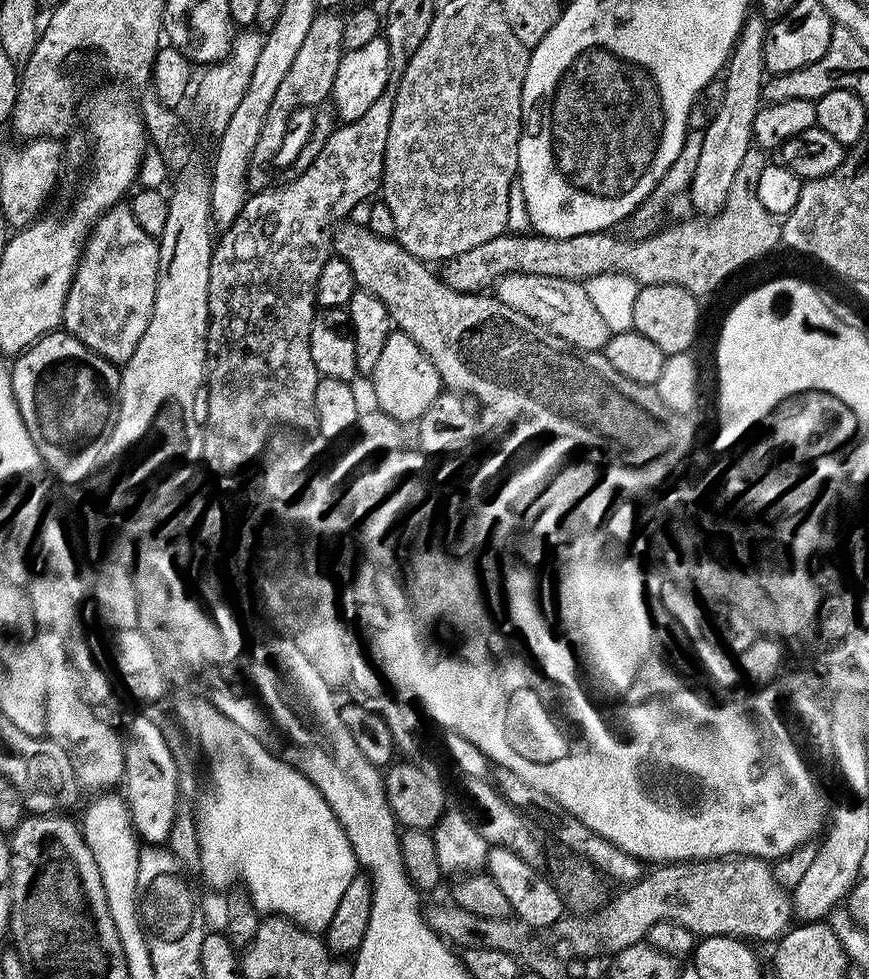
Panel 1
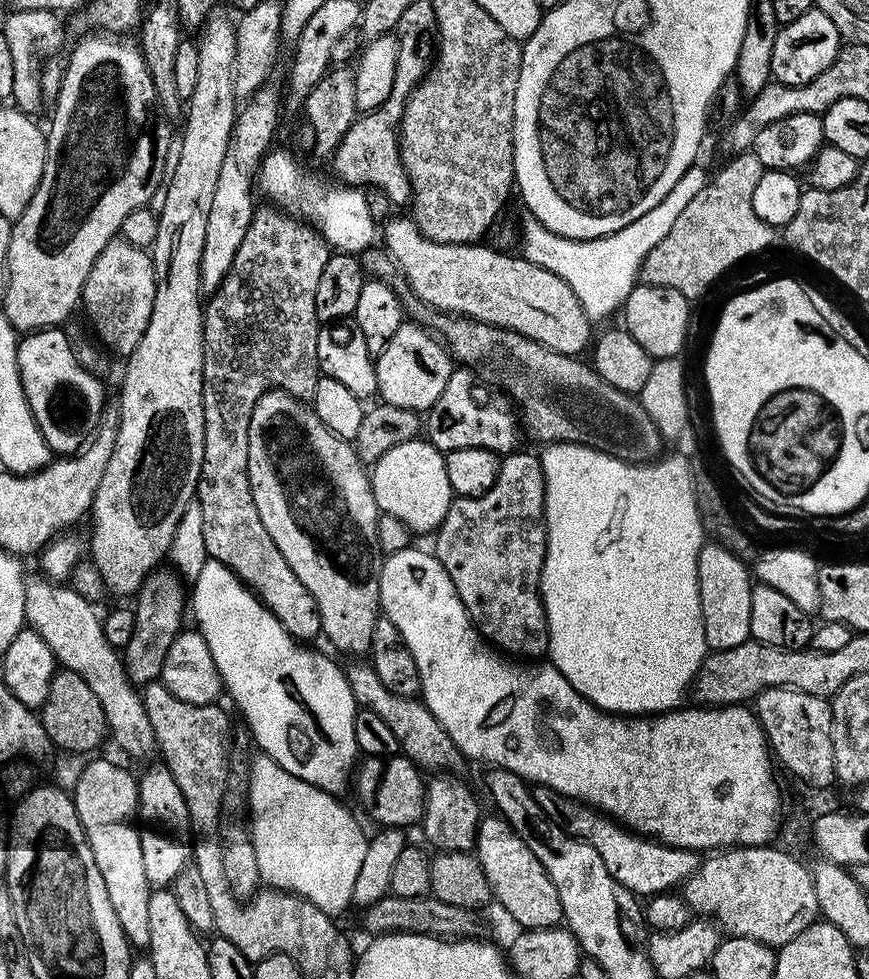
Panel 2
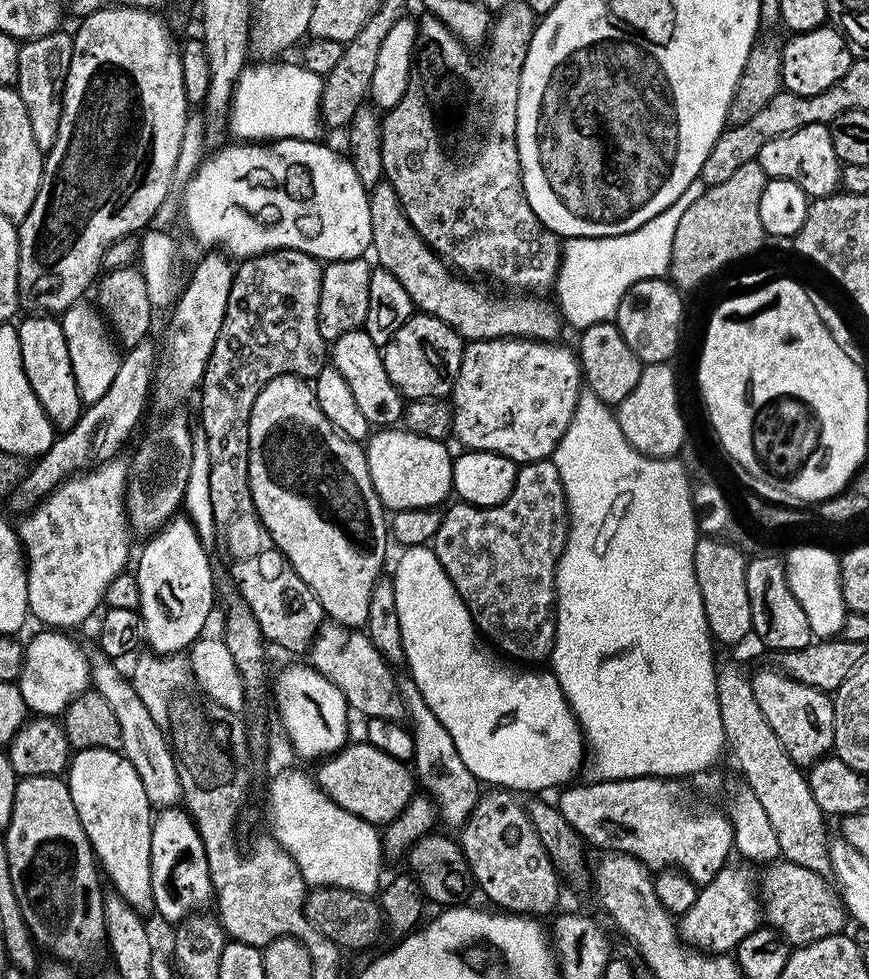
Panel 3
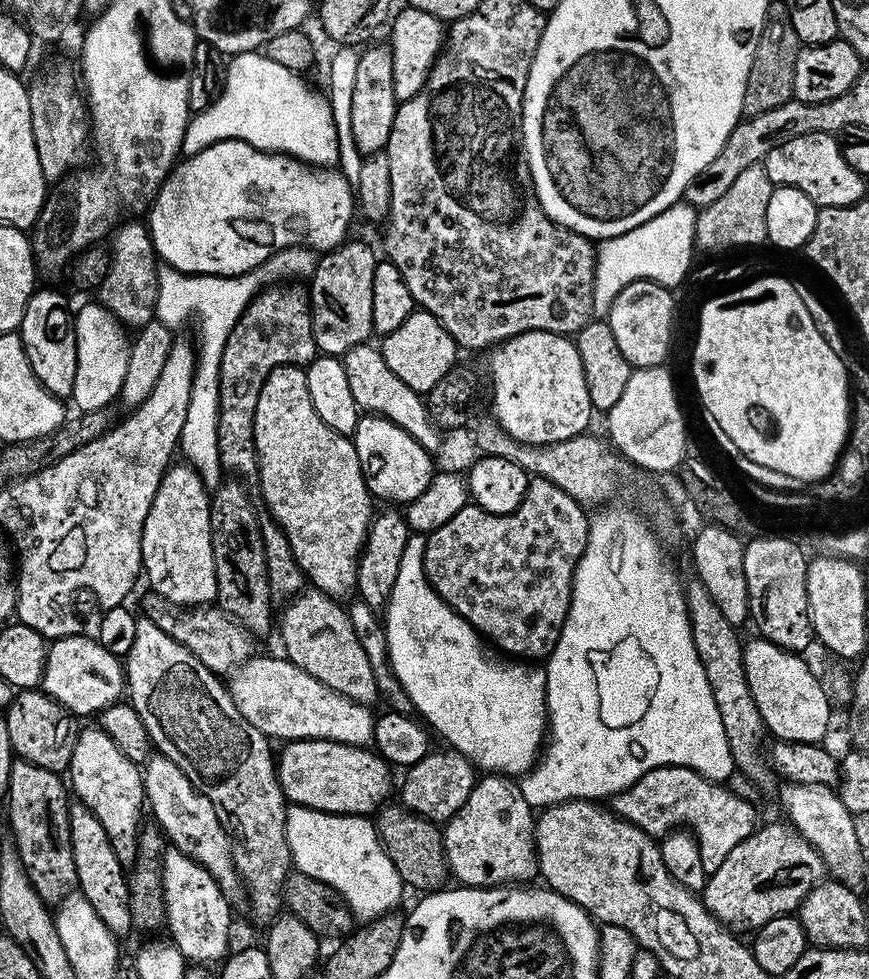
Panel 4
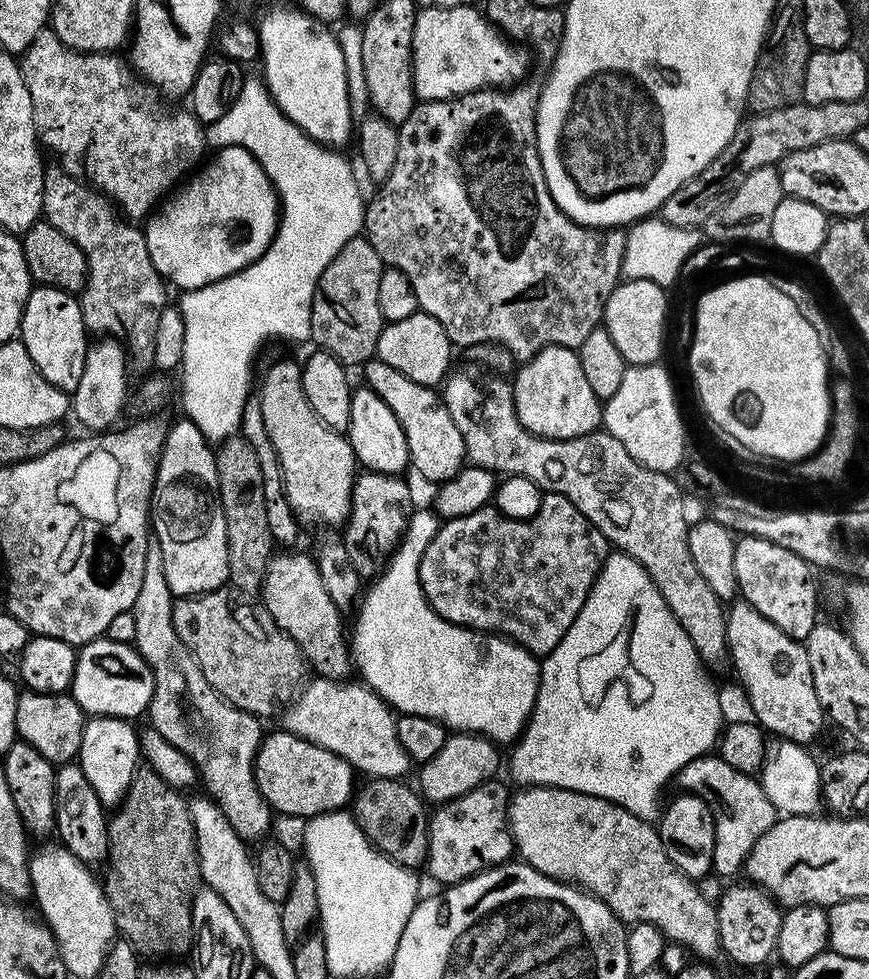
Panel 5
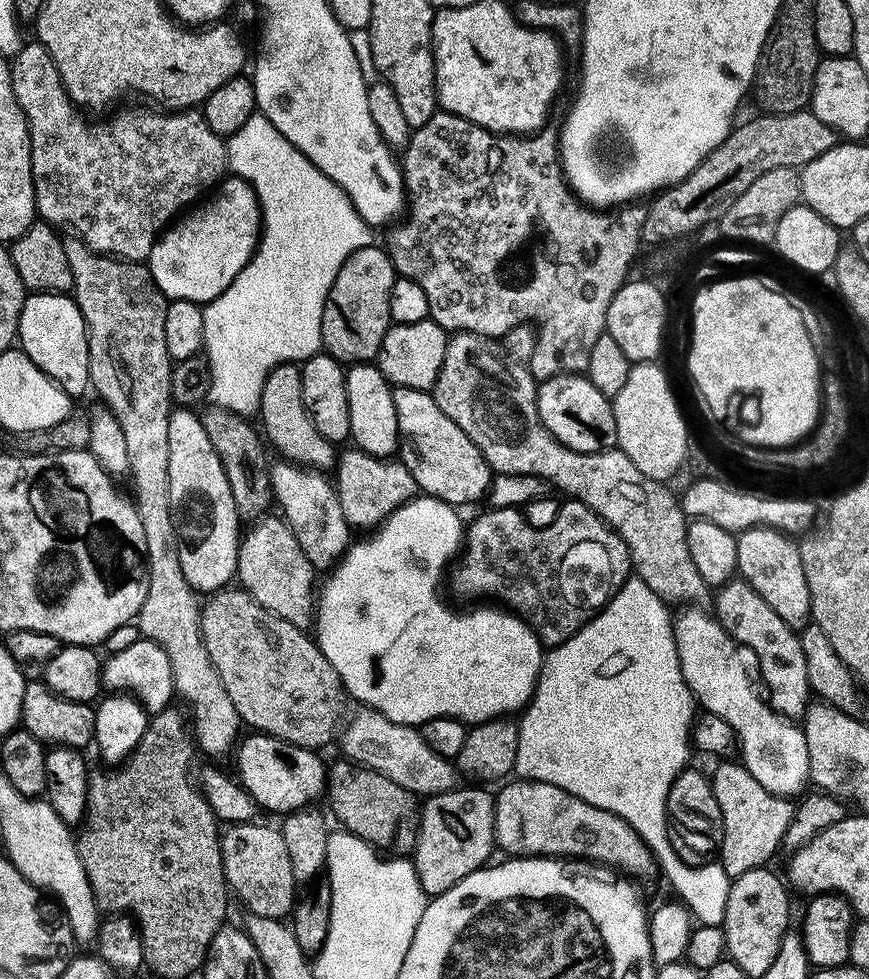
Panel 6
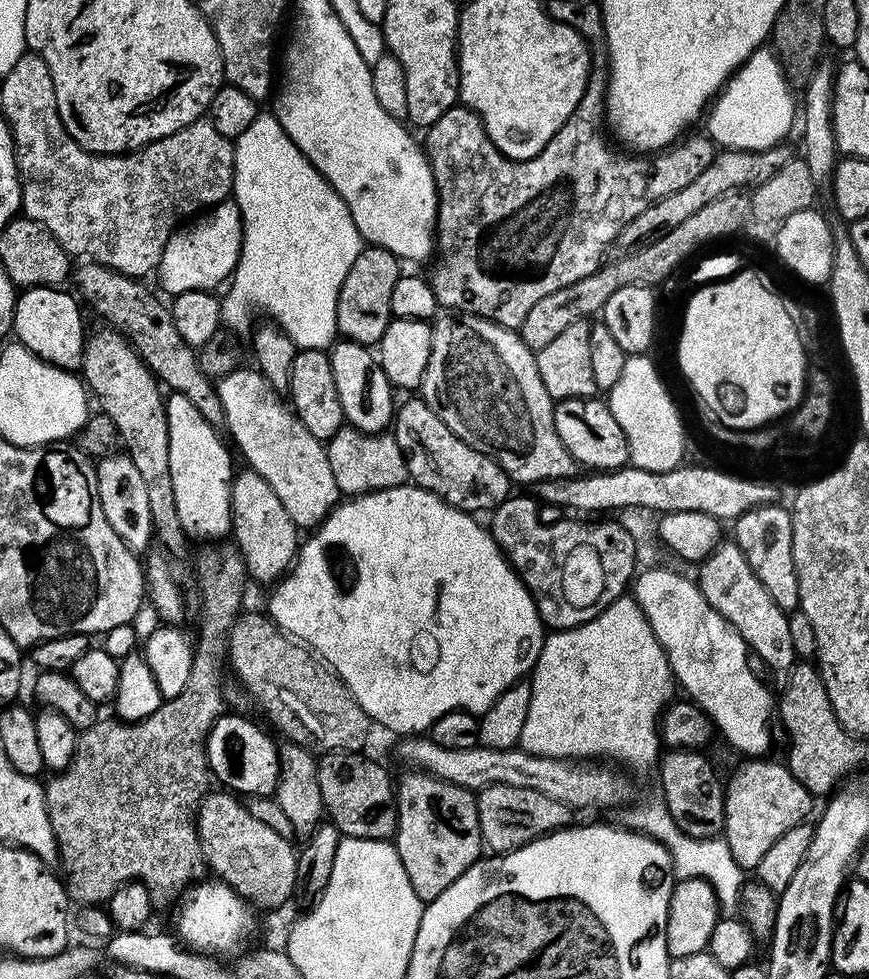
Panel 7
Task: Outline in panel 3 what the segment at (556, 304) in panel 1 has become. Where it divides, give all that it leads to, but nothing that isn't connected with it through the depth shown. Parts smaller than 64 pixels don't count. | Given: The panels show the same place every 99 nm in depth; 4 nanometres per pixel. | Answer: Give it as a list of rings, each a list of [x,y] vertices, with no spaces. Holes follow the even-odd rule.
[[[387,180],[380,181],[369,191],[368,205],[370,206],[370,228],[372,254],[375,254],[377,265],[394,274],[394,278],[404,287],[406,294],[410,295],[413,307],[425,315],[437,317],[446,322],[452,329],[459,333],[461,339],[471,342],[473,340],[495,340],[501,338],[519,338],[541,340],[544,343],[557,341],[560,336],[560,328],[564,326],[559,311],[538,300],[539,297],[528,294],[512,294],[510,298],[496,298],[490,300],[482,290],[466,282],[464,278],[452,273],[447,264],[433,252],[428,244],[414,230],[412,224],[406,218],[401,204],[397,200],[397,194],[391,183]]]

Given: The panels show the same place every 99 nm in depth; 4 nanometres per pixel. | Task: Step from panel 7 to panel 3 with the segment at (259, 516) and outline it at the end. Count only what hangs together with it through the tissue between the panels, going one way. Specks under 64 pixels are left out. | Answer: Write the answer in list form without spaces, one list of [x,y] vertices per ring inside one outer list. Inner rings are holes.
[[[324,622],[311,640],[306,660],[312,669],[342,690],[353,713],[361,712],[368,720],[382,718],[400,722],[405,719],[404,703],[396,690],[393,669],[372,645],[367,631]]]

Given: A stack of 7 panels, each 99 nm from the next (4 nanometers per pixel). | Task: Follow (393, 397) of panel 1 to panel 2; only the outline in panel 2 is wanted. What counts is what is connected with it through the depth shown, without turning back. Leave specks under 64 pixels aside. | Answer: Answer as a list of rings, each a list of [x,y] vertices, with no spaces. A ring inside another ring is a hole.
[[[420,322],[400,324],[398,330],[394,330],[394,338],[386,342],[386,350],[382,350],[382,354],[375,357],[375,362],[379,399],[390,406],[402,406],[406,410],[421,414],[427,413],[434,406],[434,402],[438,402],[442,390],[446,390],[446,382],[450,382],[454,367],[448,349]]]

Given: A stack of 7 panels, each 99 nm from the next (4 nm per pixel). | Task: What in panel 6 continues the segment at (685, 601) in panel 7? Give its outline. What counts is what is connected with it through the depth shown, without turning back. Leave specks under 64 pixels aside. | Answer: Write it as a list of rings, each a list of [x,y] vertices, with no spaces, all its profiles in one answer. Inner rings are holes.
[[[699,607],[685,609],[675,615],[673,628],[679,664],[692,695],[705,711],[730,723],[735,730],[739,755],[742,754],[741,763],[763,789],[776,796],[795,797],[794,794],[809,781],[809,750],[803,729],[773,711],[763,695],[758,694],[740,654],[741,649],[723,624]]]

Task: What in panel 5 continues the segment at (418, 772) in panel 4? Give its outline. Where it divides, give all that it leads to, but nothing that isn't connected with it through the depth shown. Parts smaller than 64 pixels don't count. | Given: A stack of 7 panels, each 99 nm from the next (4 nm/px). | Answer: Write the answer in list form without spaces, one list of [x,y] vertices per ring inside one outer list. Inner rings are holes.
[[[452,732],[447,737],[442,746],[442,750],[438,750],[438,754],[434,754],[434,758],[423,761],[420,772],[420,784],[418,783],[418,791],[429,805],[439,806],[441,804],[449,804],[450,801],[456,800],[460,796],[465,796],[470,790],[474,790],[479,784],[486,784],[489,780],[497,775],[496,771],[500,768],[500,752],[496,741],[488,740],[484,736],[478,736],[475,732]]]

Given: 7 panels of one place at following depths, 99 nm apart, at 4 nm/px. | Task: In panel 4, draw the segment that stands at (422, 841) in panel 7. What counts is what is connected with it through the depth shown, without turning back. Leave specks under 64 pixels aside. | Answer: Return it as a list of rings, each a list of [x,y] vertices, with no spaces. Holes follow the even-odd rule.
[[[484,774],[472,787],[470,798],[443,825],[444,853],[448,859],[448,871],[456,876],[461,885],[469,888],[499,888],[520,886],[531,876],[537,875],[536,866],[536,821],[534,810],[522,798],[519,783],[503,774]]]

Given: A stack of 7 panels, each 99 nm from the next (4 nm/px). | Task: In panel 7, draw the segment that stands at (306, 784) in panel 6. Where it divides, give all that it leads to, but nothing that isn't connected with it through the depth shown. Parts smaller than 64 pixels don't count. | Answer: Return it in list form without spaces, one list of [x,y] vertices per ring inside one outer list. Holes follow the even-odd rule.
[[[220,715],[214,722],[207,740],[208,767],[211,775],[221,780],[225,789],[244,798],[272,796],[280,777],[280,752],[258,725],[244,716]]]

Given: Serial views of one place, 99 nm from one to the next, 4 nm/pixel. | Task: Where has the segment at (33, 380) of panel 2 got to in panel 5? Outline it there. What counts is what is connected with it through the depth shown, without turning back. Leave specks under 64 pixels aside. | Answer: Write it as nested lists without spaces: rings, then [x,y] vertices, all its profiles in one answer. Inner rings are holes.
[[[33,287],[24,307],[19,335],[24,341],[24,349],[46,382],[65,394],[76,391],[86,364],[90,332],[84,326],[80,301],[73,293],[65,292],[62,288]]]

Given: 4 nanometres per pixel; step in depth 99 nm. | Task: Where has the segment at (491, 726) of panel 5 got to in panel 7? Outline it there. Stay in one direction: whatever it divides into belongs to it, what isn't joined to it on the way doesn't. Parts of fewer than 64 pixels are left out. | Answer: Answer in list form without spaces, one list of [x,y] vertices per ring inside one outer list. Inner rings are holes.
[[[415,486],[387,488],[381,492],[368,492],[365,496],[345,499],[333,508],[331,514],[311,533],[308,541],[299,545],[296,559],[290,571],[275,585],[268,600],[267,615],[283,633],[303,642],[348,688],[358,706],[372,722],[401,732],[407,738],[413,734],[424,734],[442,714],[447,712],[471,712],[482,714],[507,688],[525,679],[537,667],[540,651],[544,645],[546,629],[540,621],[536,600],[512,569],[496,545],[491,531],[479,524],[475,515],[451,508],[439,500],[433,492]]]

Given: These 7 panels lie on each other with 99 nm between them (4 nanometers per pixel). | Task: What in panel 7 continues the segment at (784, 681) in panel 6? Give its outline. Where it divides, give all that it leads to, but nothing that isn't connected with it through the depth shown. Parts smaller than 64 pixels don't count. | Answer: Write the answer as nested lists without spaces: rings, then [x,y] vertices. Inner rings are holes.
[[[735,542],[721,543],[705,558],[700,568],[698,585],[710,606],[741,635],[756,660],[760,659],[776,672],[787,673],[798,660],[794,642],[790,642],[789,613],[783,612],[778,602],[770,598],[766,586],[758,582],[758,574],[750,570],[750,562],[746,562],[742,549]]]

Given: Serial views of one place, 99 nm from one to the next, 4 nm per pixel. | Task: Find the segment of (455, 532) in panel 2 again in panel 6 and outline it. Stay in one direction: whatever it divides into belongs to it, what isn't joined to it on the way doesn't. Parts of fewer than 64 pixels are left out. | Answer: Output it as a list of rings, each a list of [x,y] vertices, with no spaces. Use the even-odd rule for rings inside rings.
[[[571,498],[565,499],[563,503],[561,503],[557,517],[554,518],[554,522],[552,522],[550,526],[543,526],[542,529],[536,529],[532,526],[530,522],[527,521],[525,513],[519,508],[489,507],[487,511],[488,512],[482,513],[472,525],[470,523],[467,525],[462,541],[462,551],[447,573],[447,583],[452,583],[452,592],[456,596],[489,596],[489,598],[492,599],[489,601],[499,602],[507,611],[516,613],[520,619],[525,620],[529,624],[533,634],[540,639],[541,645],[555,646],[569,640],[583,624],[588,623],[588,621],[608,603],[608,599],[620,589],[625,580],[629,579],[630,573],[633,571],[632,559],[628,557],[626,542],[622,542],[622,538],[619,534],[617,534],[602,517],[598,514],[594,514],[594,510],[587,508],[580,500],[573,500]]]

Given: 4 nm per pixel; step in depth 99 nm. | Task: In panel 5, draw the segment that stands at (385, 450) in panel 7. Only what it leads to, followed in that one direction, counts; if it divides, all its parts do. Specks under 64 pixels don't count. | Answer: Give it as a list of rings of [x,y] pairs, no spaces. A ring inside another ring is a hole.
[[[361,471],[357,475],[352,487],[352,509],[346,523],[343,525],[342,542],[346,546],[346,554],[350,558],[350,566],[359,574],[361,581],[371,582],[380,575],[392,559],[393,552],[400,547],[400,541],[404,538],[404,532],[408,523],[412,521],[414,505],[412,505],[412,492],[404,481],[403,475],[387,476],[384,472]]]

